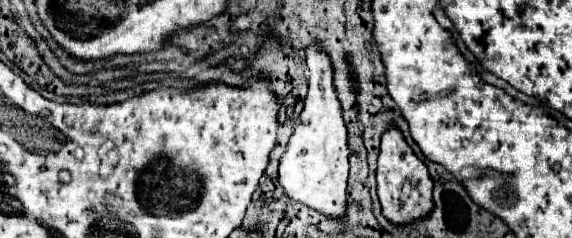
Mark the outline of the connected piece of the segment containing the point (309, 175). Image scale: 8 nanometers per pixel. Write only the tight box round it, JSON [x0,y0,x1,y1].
[280,45,348,219]

